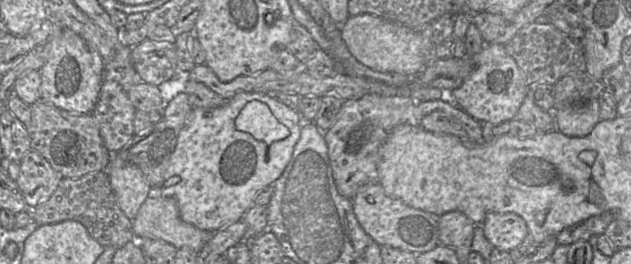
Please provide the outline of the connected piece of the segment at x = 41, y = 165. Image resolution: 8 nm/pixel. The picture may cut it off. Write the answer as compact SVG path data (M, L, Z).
M33 149L24 155L19 165L16 183L24 196L27 209L33 209L54 193L62 176Z

